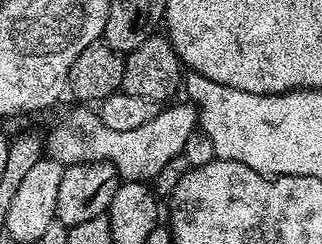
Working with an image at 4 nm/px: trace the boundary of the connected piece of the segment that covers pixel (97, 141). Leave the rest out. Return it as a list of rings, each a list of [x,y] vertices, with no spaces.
[[[169,104],[164,108],[158,109],[157,114],[151,120],[147,120],[147,124],[142,124],[140,128],[135,128],[131,132],[111,132],[111,128],[107,128],[101,120],[100,113],[91,111],[89,108],[77,108],[81,110],[73,110],[53,131],[50,132],[49,138],[47,134],[47,154],[54,162],[61,163],[62,167],[78,166],[84,162],[110,162],[117,170],[118,175],[126,182],[144,182],[157,177],[160,169],[168,164],[171,160],[182,157],[186,153],[185,145],[189,142],[193,130],[198,129],[199,119],[197,116],[197,107],[192,104],[184,104],[185,106],[173,106],[177,104]]]

